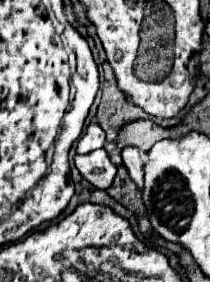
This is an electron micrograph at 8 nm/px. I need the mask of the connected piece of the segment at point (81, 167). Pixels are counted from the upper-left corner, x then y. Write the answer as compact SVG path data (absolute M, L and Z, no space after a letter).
M101 148L101 150L95 150L91 154L77 154L75 156L75 166L79 170L79 174L91 182L97 190L107 190L111 188L113 184L113 178L117 174L117 168L115 164L109 160L107 152Z

